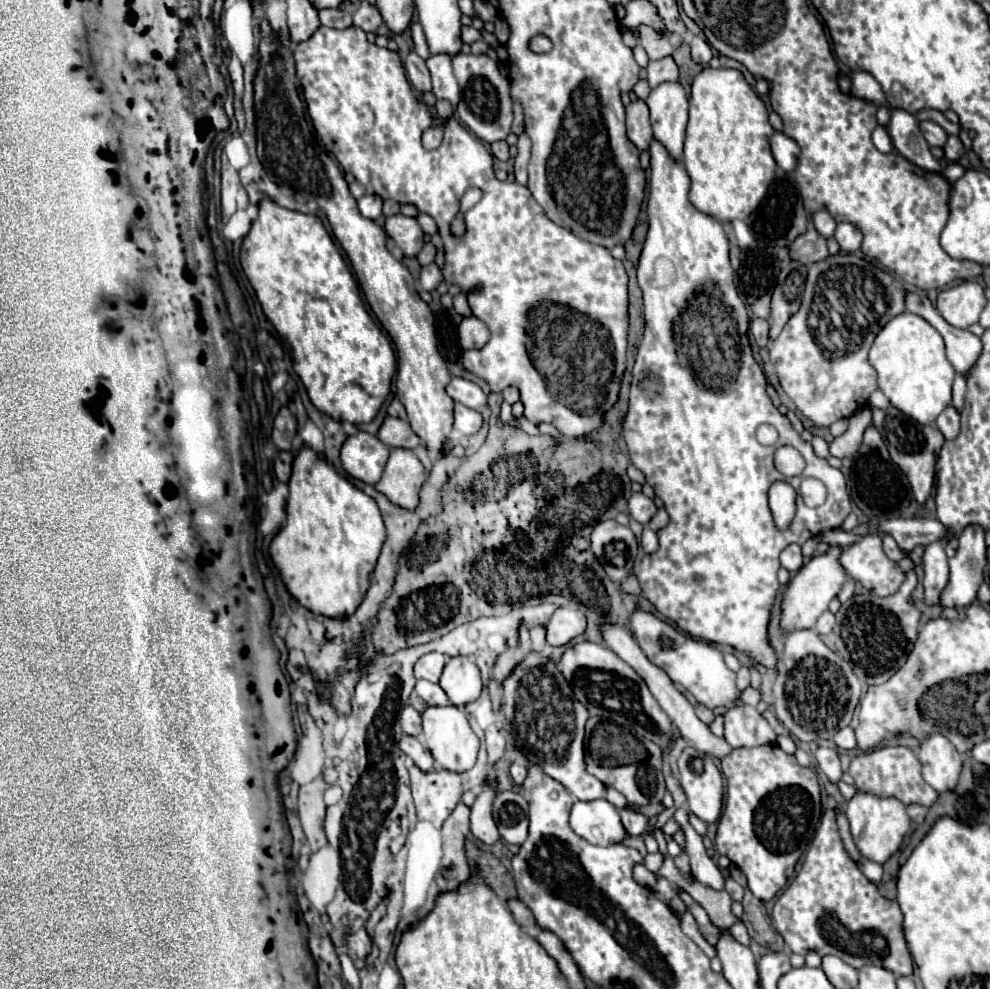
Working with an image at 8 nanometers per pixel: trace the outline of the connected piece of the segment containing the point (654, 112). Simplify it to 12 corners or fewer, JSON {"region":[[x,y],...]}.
{"region":[[661,83],[647,97],[653,139],[681,161],[687,95]]}

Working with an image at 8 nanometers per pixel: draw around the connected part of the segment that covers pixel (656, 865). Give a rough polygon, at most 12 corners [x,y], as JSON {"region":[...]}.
{"region":[[648,853],[644,865],[656,873],[662,866],[663,855]]}

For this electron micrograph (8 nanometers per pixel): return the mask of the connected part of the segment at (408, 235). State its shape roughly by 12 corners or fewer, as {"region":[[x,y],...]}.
{"region":[[393,215],[387,235],[405,257],[417,257],[423,231],[413,217]]}

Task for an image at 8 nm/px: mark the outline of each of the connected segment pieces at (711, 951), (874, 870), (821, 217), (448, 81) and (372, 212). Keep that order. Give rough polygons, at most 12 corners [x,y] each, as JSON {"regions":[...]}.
{"regions":[[[686,911],[680,919],[681,929],[709,958],[716,949],[701,935],[693,915]],[[861,857],[859,869],[873,883],[881,881],[883,867]],[[815,211],[811,223],[823,237],[833,235],[835,219]],[[431,55],[433,95],[455,109],[459,85],[449,55]],[[363,195],[359,211],[367,219],[381,217],[381,197]]]}

